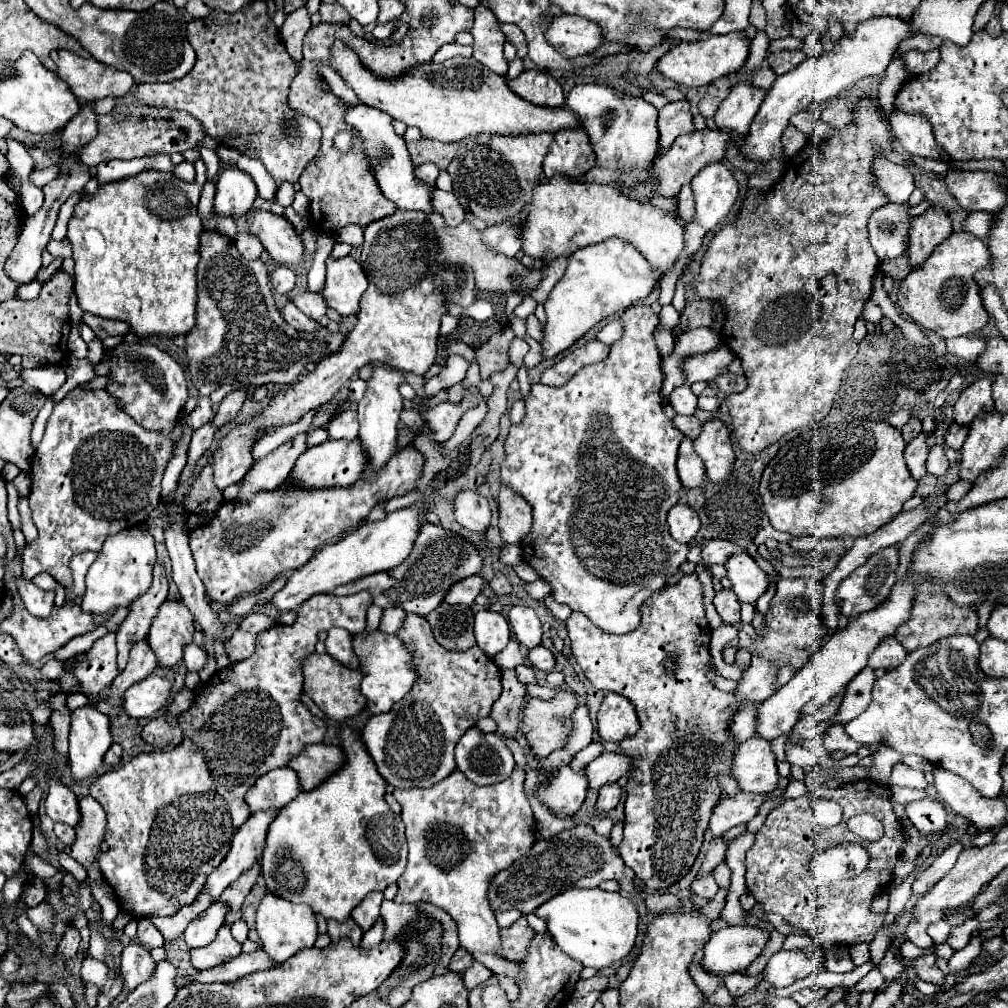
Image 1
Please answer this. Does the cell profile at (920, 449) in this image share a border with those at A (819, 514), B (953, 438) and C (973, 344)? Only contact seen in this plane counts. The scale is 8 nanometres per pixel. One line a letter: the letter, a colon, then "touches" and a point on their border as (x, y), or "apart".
A: touches (906, 465)
B: apart
C: apart

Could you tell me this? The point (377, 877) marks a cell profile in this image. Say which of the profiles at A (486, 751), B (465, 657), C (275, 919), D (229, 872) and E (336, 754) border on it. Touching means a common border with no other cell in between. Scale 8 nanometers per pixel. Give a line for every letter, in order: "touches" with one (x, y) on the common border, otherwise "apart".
A: apart
B: touches (372, 758)
C: touches (292, 901)
D: touches (266, 834)
E: touches (331, 773)

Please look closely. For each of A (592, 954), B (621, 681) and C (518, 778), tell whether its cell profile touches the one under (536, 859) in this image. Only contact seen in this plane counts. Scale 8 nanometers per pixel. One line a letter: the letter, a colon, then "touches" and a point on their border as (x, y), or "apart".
A: touches (562, 892)
B: touches (625, 863)
C: touches (500, 871)

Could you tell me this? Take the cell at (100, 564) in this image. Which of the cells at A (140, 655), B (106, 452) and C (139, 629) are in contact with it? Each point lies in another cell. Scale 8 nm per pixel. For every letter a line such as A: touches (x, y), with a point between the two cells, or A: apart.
A: apart
B: touches (115, 533)
C: touches (149, 587)

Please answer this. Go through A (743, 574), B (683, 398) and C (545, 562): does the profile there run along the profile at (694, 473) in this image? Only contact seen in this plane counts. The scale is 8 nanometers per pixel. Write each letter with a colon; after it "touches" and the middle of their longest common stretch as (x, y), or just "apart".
A: apart
B: apart
C: touches (676, 462)

